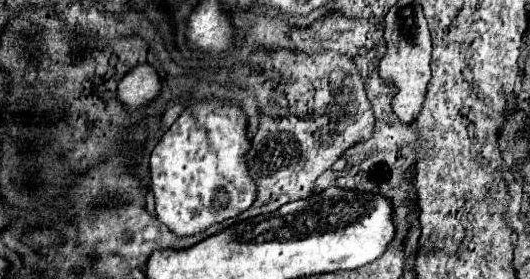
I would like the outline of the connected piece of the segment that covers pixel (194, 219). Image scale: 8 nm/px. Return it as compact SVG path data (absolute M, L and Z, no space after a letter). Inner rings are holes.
M220 102L192 108L180 114L150 156L156 214L178 236L196 234L214 222L232 218L256 198L254 182L244 166L244 150L248 150L250 142L246 138L244 112Z

